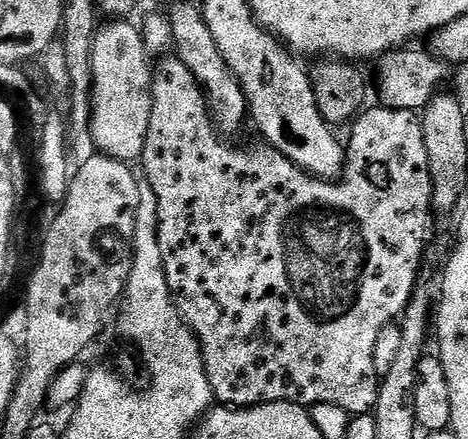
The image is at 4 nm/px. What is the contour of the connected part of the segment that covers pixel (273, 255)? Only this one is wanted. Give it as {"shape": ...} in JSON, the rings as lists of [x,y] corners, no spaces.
{"shape":[[[177,55],[164,56],[154,66],[151,74],[151,118],[147,132],[145,181],[153,187],[159,204],[159,246],[163,256],[163,270],[171,285],[175,306],[179,308],[184,321],[196,330],[207,329],[198,334],[198,339],[216,402],[226,403],[231,407],[250,407],[269,402],[293,402],[304,407],[336,405],[337,408],[344,409],[347,415],[371,413],[374,410],[381,379],[373,367],[373,347],[377,347],[377,335],[381,335],[383,328],[402,318],[403,310],[407,308],[416,285],[420,284],[423,240],[431,229],[431,217],[433,218],[433,187],[420,114],[410,109],[378,108],[368,108],[360,113],[350,126],[351,138],[346,138],[345,141],[347,163],[343,167],[343,176],[338,179],[324,179],[306,173],[266,143],[251,145],[248,149],[226,145],[223,142],[226,140],[211,123],[211,114],[207,111],[207,96],[197,83],[193,71],[189,71],[189,67],[185,67],[185,63]]]}

